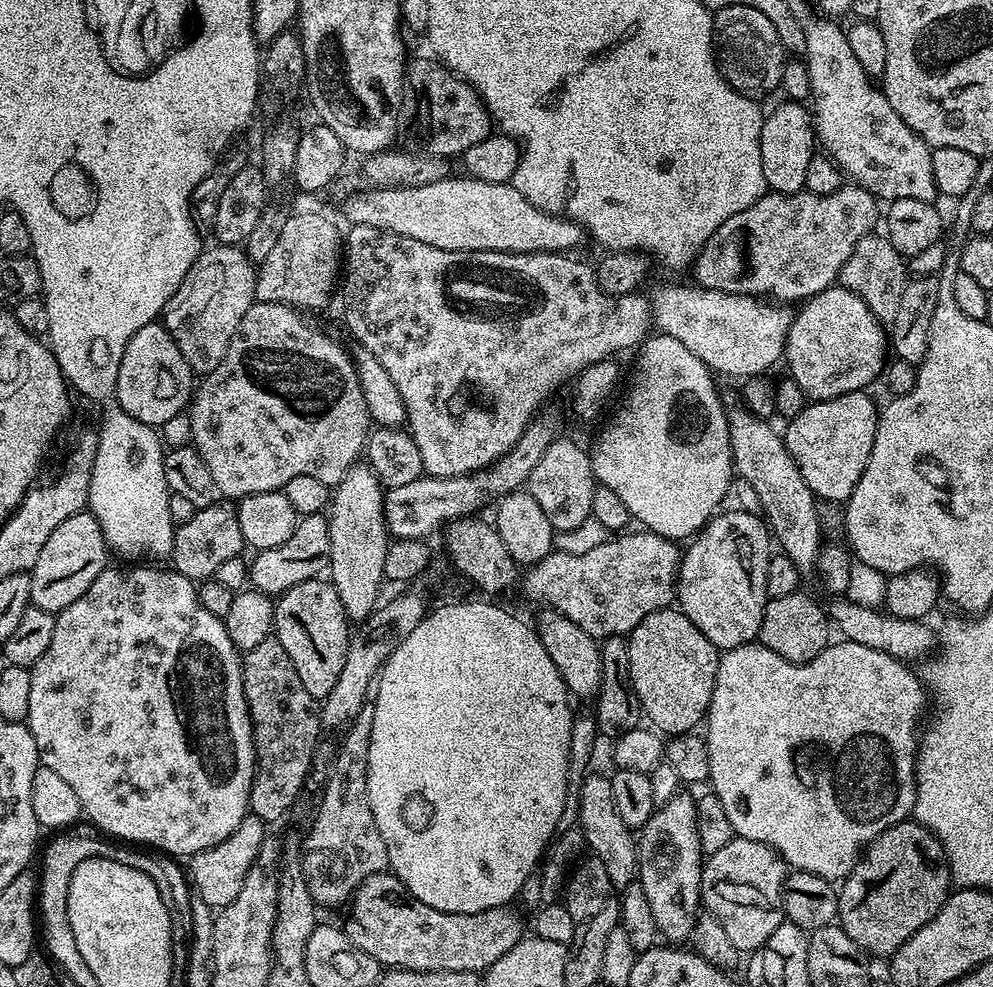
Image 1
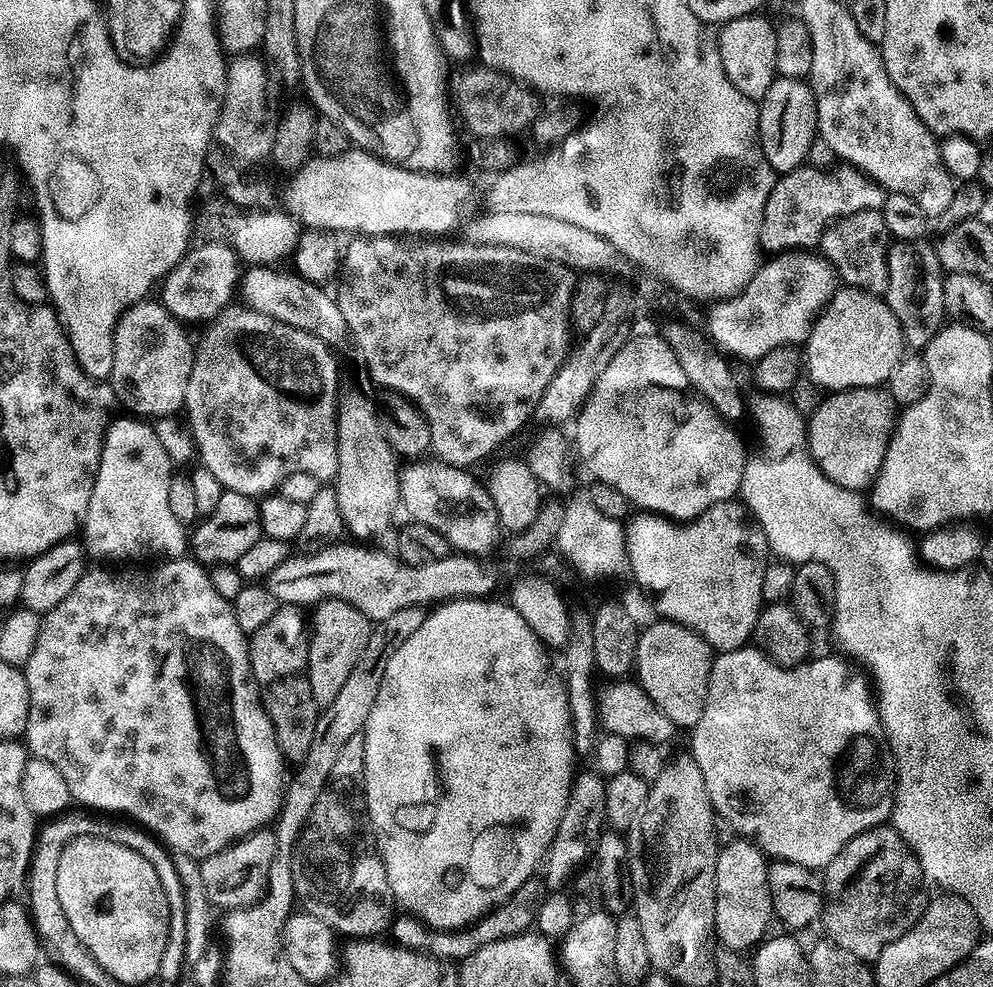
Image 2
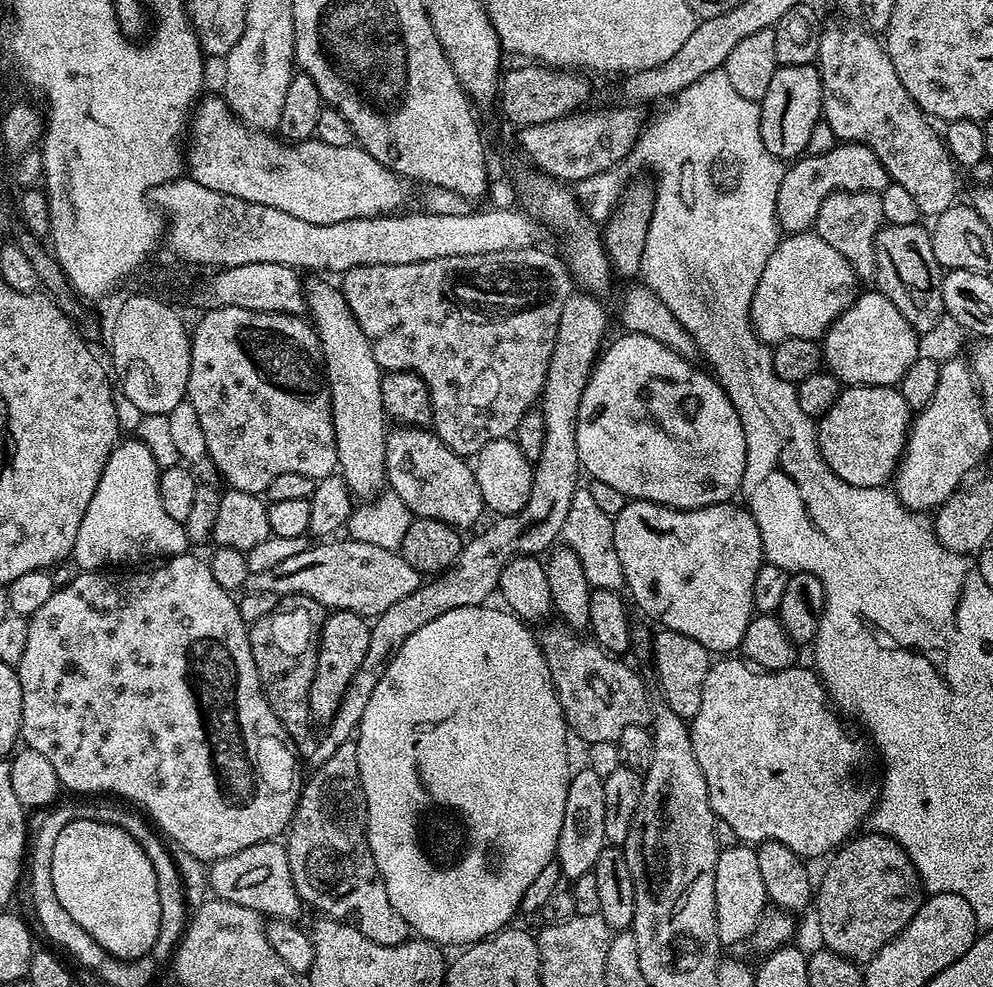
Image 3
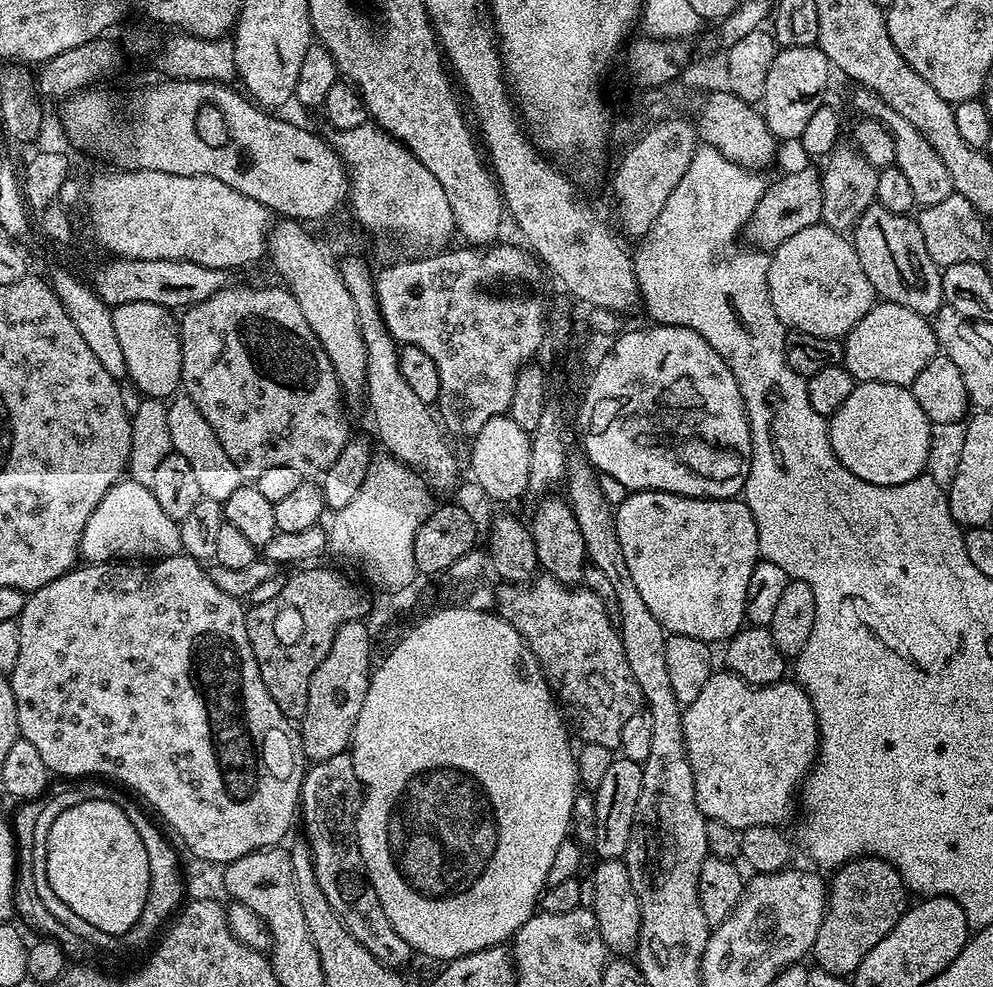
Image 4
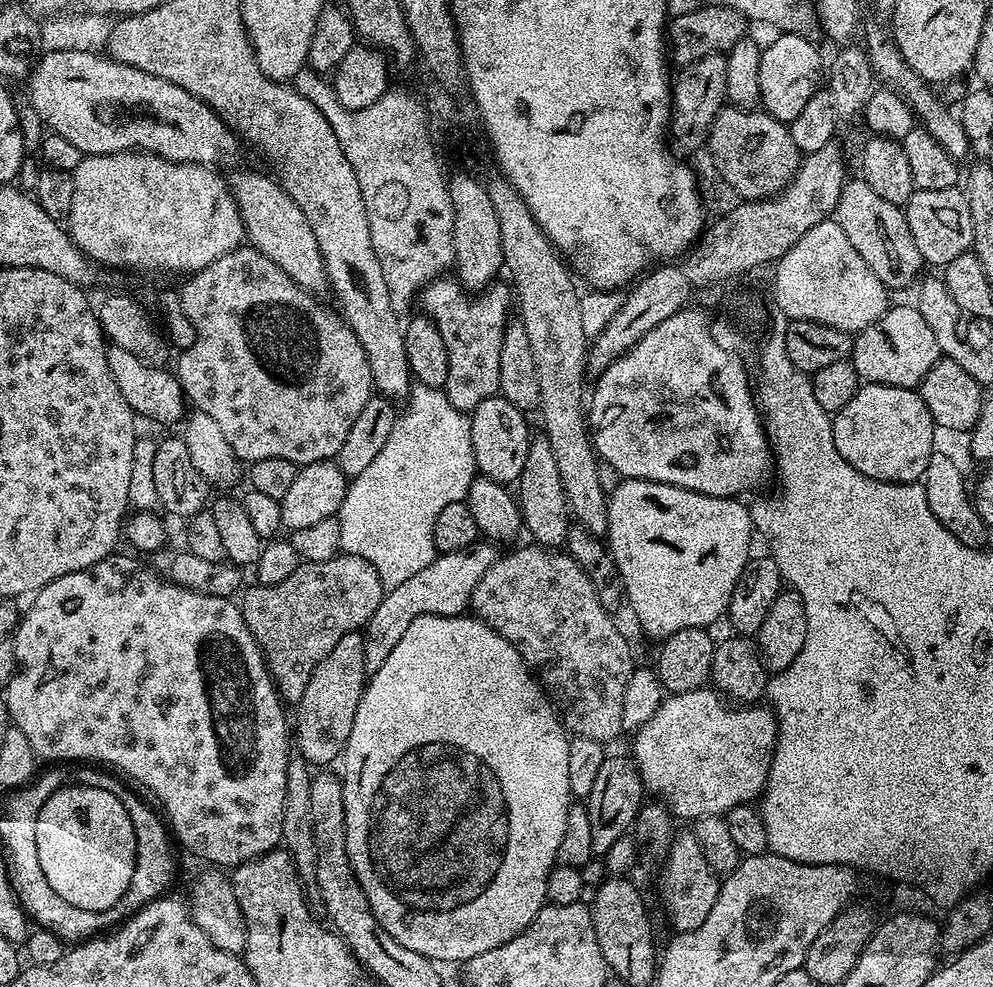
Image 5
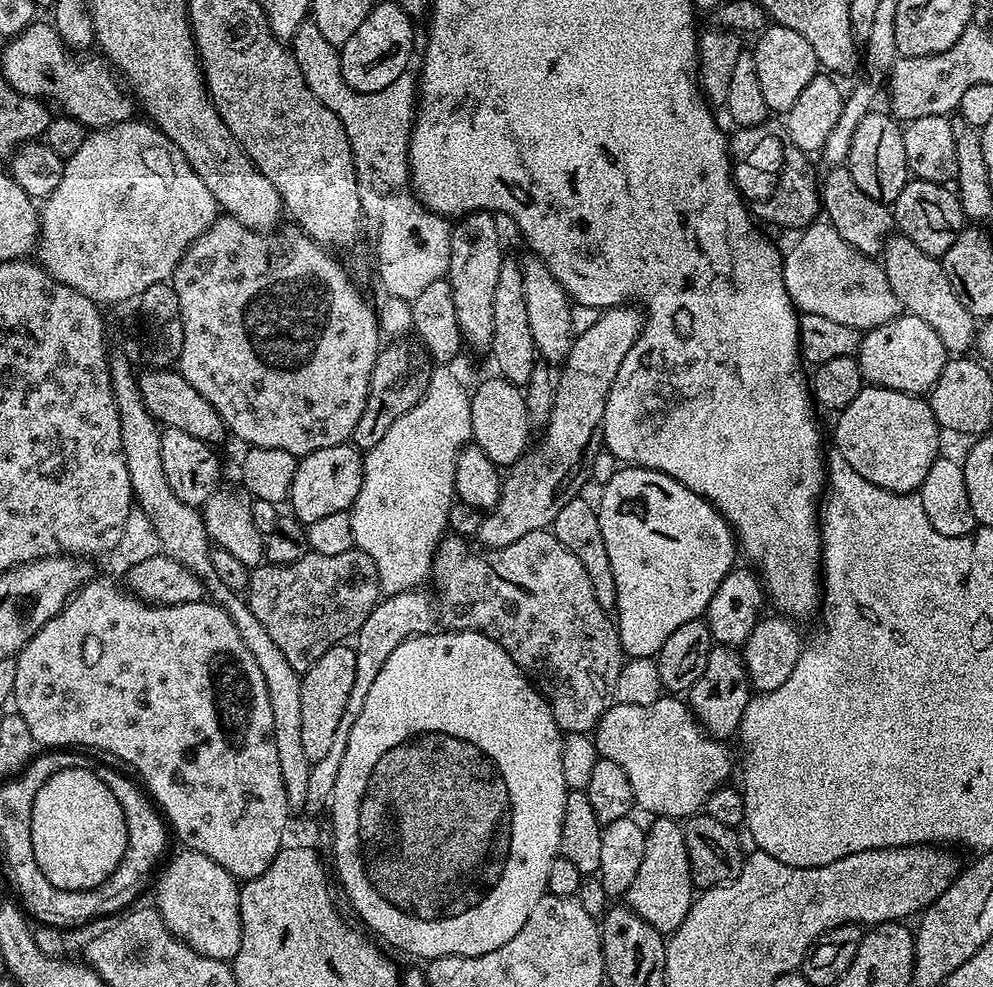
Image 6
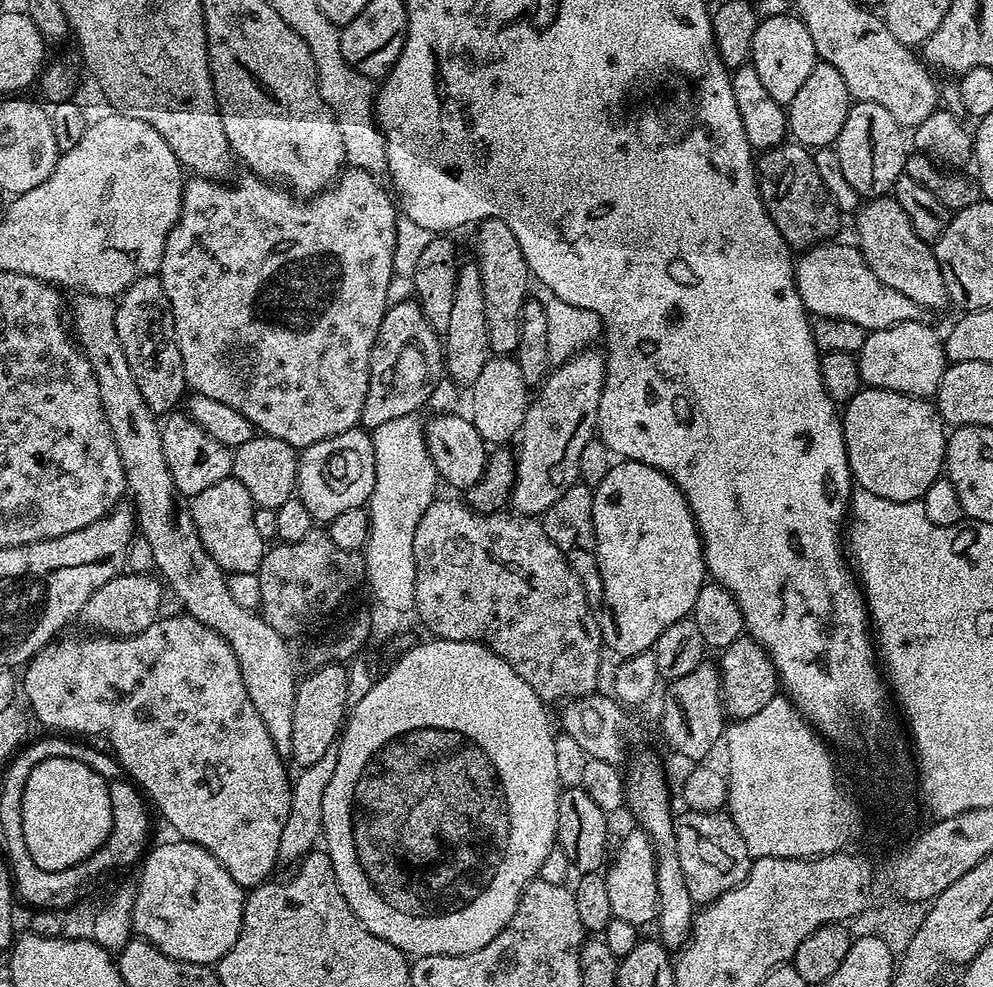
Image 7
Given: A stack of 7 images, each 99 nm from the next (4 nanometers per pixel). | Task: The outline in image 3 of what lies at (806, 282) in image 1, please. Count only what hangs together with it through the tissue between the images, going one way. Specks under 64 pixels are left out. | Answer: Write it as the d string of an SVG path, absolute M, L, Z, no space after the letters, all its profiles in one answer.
M837 143L825 156L799 157L784 170L782 186L778 186L776 223L784 234L809 231L816 223L816 215L822 202L835 192L878 192L882 193L889 184L888 171L882 162L864 144Z

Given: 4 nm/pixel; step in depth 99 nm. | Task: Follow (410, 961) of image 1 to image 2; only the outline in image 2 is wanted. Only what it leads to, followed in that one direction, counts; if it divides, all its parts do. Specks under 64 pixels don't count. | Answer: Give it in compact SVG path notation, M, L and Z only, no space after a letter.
M533 878L522 882L510 898L506 898L500 904L497 904L492 911L480 917L479 920L460 928L432 928L423 920L412 914L400 914L400 916L391 921L390 933L391 939L399 947L410 948L414 952L423 952L429 956L435 956L437 960L447 960L449 962L463 962L472 956L479 948L487 944L498 942L511 936L521 936L529 931L535 925L538 918L538 910L542 906L544 899L548 897L549 889L545 881L540 878Z

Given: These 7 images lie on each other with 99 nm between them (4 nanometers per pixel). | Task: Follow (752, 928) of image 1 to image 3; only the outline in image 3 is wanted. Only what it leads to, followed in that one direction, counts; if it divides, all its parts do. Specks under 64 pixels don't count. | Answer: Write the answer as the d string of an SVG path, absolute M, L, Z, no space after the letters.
M728 846L721 851L714 874L714 898L721 945L736 944L739 940L747 941L764 916L769 903L766 886L762 886L762 874L758 871L755 847Z

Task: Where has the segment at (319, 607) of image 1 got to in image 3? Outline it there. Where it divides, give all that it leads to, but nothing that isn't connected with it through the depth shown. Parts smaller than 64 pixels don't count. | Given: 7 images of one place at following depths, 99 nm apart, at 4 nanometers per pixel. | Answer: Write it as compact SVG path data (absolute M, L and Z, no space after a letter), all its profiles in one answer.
M339 610L325 616L328 617L319 625L320 649L314 682L310 682L310 714L316 722L327 722L334 718L346 688L350 686L354 674L358 674L358 666L362 666L366 646L370 646L370 624L365 617Z

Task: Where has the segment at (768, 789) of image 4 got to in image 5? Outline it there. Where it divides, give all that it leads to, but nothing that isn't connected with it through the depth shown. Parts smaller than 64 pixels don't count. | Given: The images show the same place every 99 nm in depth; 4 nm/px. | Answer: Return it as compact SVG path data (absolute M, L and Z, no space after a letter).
M705 686L703 688L695 688L689 692L673 692L665 695L664 699L660 701L654 718L650 718L650 722L646 722L640 728L635 729L633 736L636 737L632 740L630 755L636 762L636 768L640 772L645 789L649 793L657 792L661 796L657 797L663 801L673 817L680 819L681 816L684 820L695 822L704 816L723 817L724 813L729 812L734 806L738 806L739 804L752 804L763 793L764 784L768 780L772 755L776 749L776 715L773 714L771 707L768 706L733 706L719 692L713 690L711 687Z

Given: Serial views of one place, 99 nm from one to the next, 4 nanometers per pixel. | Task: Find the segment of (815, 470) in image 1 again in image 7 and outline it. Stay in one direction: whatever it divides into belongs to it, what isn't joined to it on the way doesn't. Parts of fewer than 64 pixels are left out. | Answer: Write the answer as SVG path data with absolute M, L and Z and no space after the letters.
M861 387L850 402L843 405L844 445L846 458L852 471L853 481L878 498L890 498L890 502L923 501L924 495L945 471L944 454L948 450L946 425L931 399L918 396L903 396L881 388Z

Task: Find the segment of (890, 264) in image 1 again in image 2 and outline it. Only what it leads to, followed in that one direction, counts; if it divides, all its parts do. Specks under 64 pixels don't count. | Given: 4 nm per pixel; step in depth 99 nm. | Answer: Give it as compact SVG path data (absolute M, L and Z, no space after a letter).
M871 208L837 221L824 232L818 248L832 265L837 277L849 288L884 294L888 290L888 250L890 237L883 211Z

